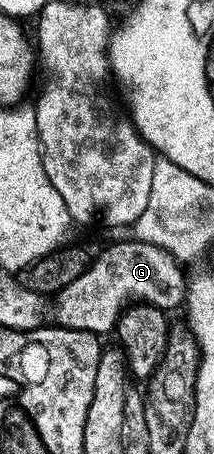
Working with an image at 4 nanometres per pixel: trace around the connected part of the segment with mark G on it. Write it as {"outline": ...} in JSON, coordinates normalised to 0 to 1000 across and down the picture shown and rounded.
{"outline":[[[640,524],[603,526],[551,529],[537,537],[505,540],[463,564],[444,562],[425,570],[411,597],[374,604],[374,612],[355,612],[355,621],[299,630],[299,639],[266,645],[266,711],[285,720],[393,727],[444,736],[481,736],[477,731],[528,733],[547,725],[551,705],[570,696],[575,683],[631,665],[706,670],[762,683],[799,683],[794,678],[846,681],[855,676],[879,641],[879,608],[850,601],[855,584],[748,542],[710,542],[692,533]]]}

